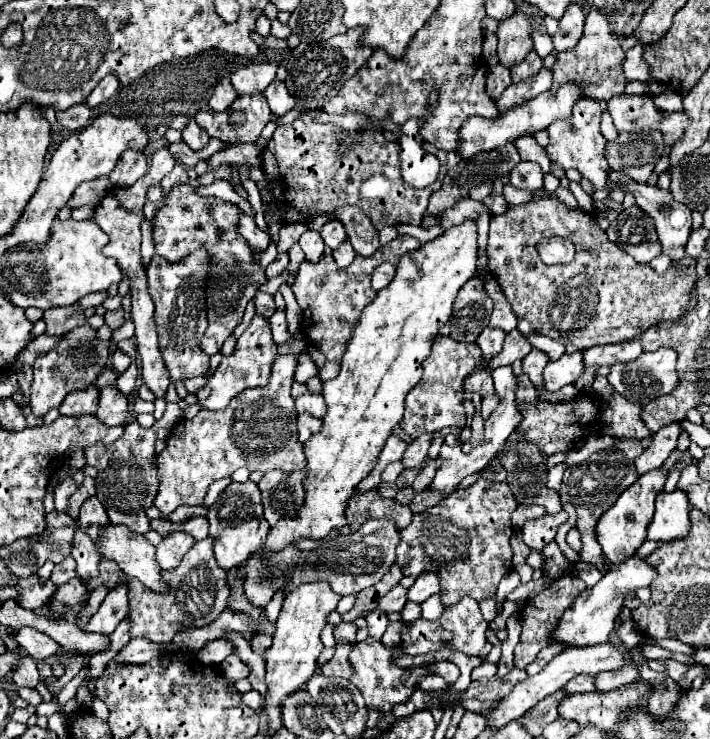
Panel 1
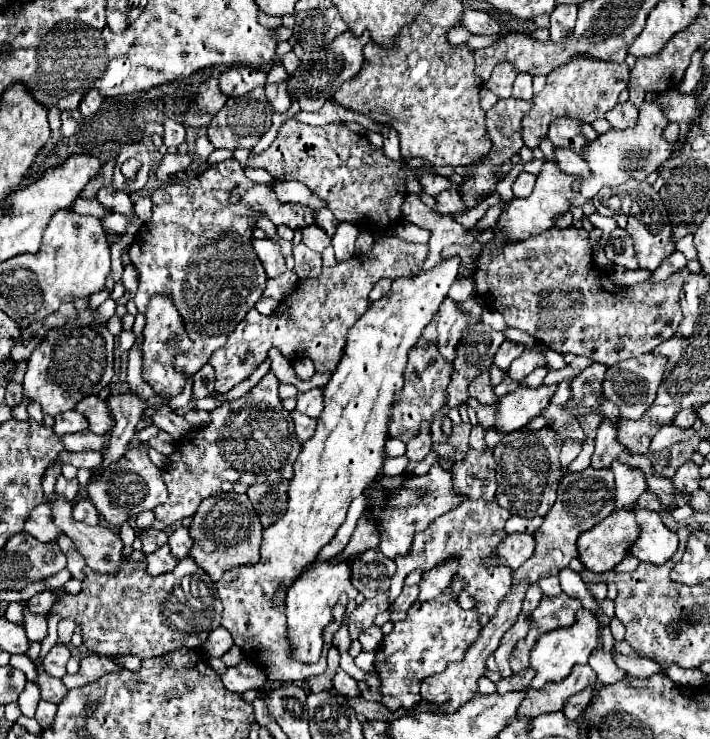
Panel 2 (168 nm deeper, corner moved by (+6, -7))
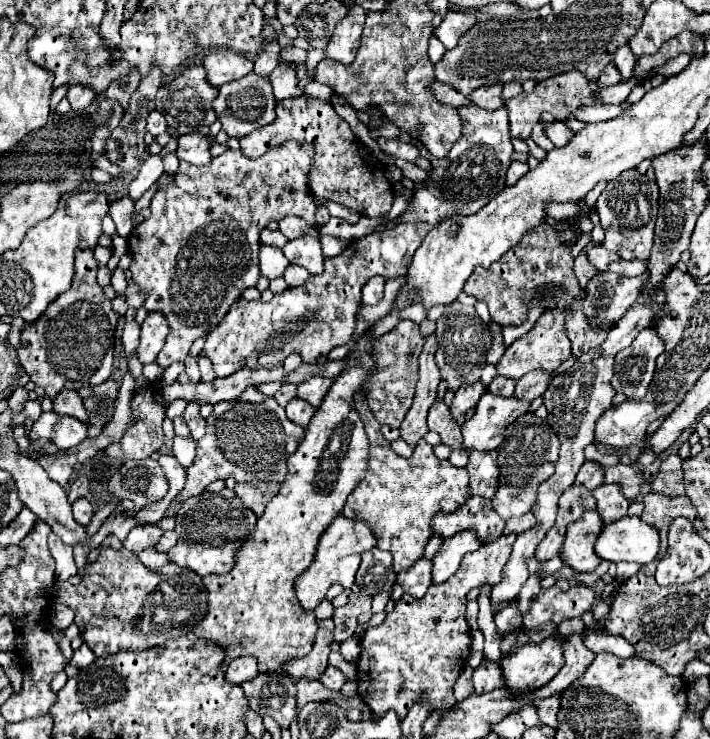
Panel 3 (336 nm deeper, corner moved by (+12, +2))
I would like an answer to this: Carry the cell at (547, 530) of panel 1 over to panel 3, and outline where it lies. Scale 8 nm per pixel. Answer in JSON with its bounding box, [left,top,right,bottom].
[358,534,516,718]

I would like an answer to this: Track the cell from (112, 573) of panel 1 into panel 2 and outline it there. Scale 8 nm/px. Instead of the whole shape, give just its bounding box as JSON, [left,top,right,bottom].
[52,557,222,659]

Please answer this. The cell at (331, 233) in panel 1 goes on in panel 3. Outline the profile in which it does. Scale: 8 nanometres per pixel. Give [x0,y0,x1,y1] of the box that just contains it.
[278,216,312,240]

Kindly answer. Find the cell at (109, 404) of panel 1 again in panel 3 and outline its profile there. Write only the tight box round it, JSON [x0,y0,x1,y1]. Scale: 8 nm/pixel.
[54,390,88,424]

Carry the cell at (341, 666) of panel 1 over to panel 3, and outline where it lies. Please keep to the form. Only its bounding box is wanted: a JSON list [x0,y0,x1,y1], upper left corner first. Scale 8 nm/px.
[284,628,334,678]

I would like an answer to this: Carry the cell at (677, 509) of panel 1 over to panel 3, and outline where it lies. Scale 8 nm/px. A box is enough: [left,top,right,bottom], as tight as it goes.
[594,514,660,564]

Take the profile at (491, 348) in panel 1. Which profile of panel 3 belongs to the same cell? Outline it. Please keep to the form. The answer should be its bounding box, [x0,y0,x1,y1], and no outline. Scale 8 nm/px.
[450,382,486,424]

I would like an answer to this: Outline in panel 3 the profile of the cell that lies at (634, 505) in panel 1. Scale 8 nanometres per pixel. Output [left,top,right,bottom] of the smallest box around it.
[560,512,604,572]

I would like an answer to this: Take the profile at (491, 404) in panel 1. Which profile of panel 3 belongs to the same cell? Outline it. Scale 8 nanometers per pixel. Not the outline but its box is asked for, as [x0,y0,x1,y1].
[466,450,498,498]

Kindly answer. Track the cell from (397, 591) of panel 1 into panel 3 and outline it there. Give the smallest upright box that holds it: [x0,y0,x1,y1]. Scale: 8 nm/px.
[397,558,432,598]

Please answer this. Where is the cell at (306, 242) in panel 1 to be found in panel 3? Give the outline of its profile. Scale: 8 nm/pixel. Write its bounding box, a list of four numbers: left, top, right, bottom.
[282,236,324,274]

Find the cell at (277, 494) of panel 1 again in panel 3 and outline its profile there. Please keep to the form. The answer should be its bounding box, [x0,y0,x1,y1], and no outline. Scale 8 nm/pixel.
[234,480,278,516]

